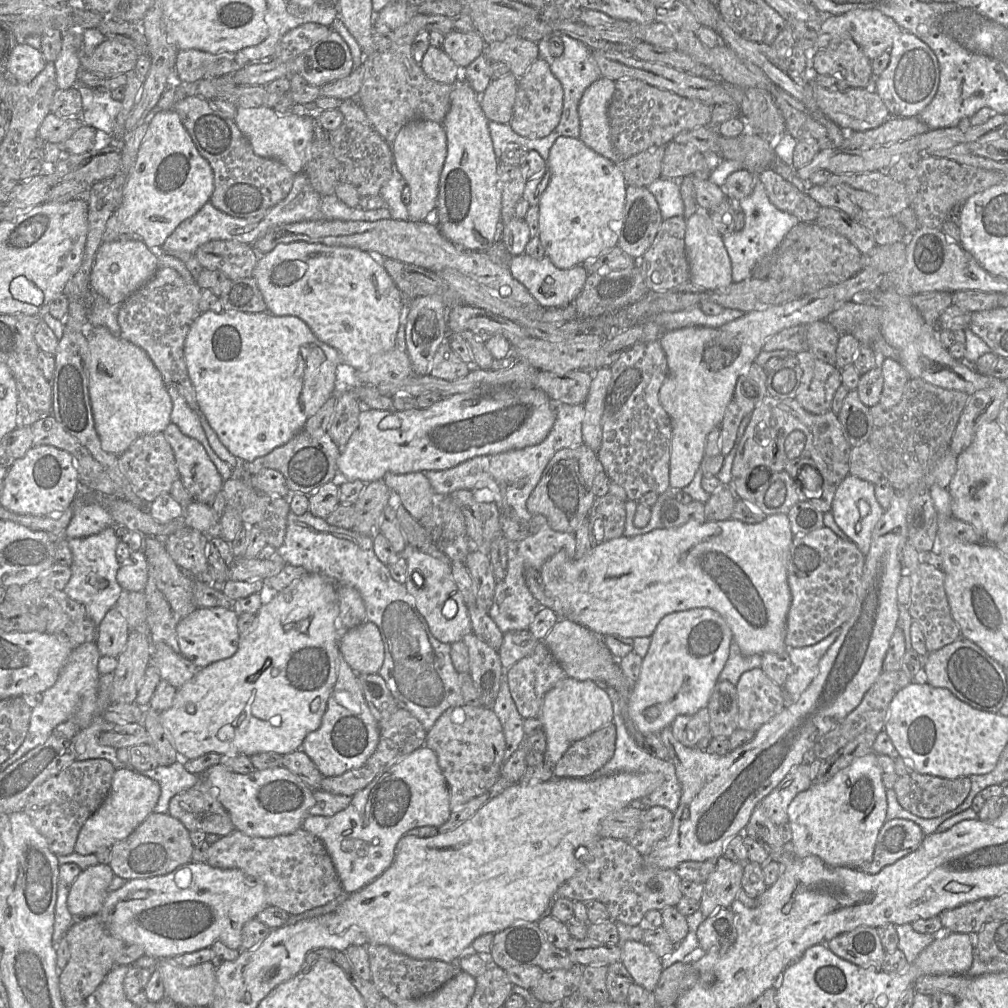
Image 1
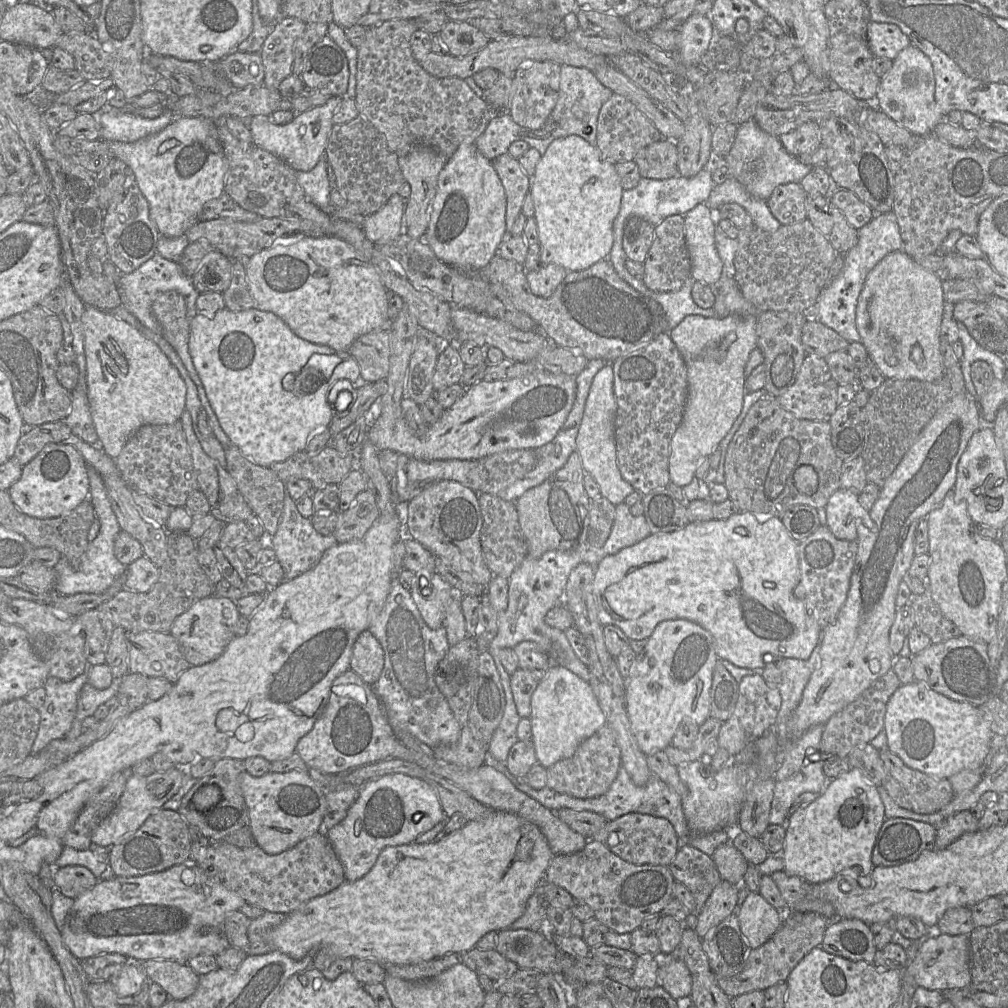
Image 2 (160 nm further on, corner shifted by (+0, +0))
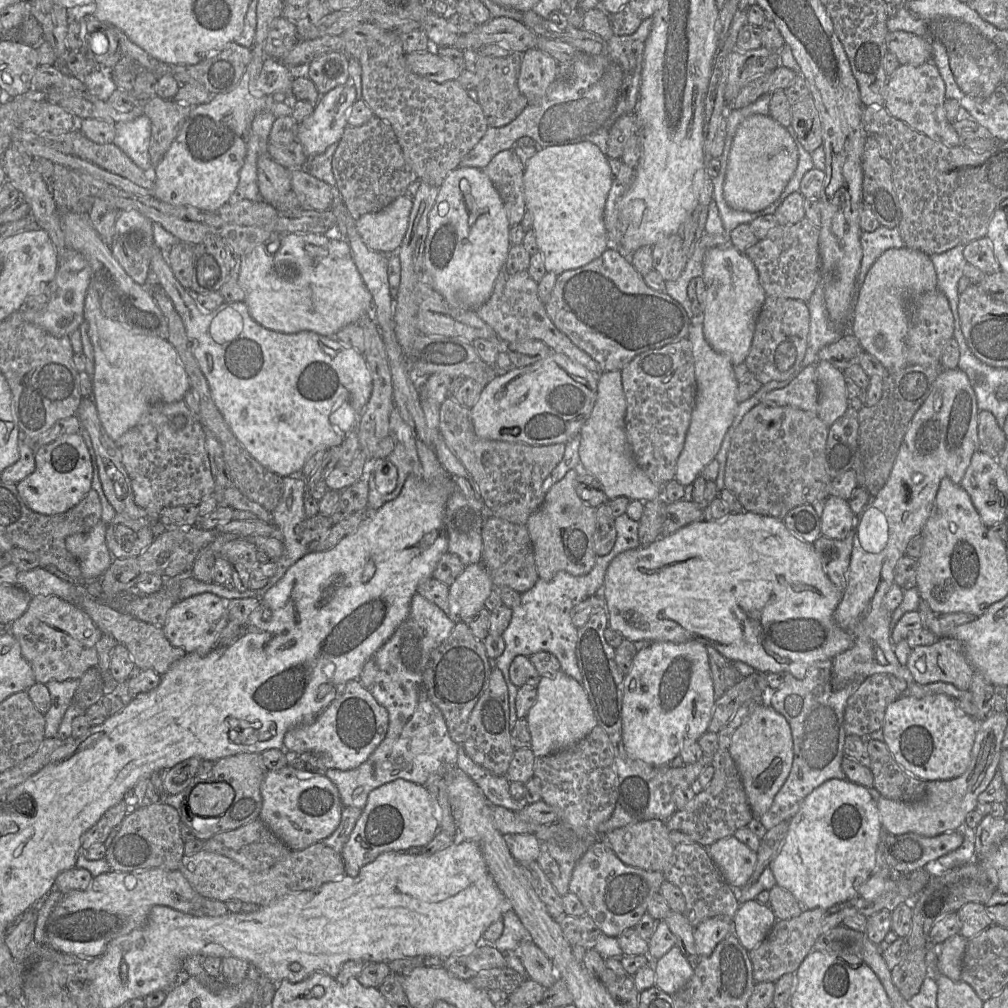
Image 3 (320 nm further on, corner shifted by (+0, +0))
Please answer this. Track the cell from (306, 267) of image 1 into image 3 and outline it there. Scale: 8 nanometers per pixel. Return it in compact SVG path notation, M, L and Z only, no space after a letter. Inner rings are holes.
M288 233L277 238L278 248L274 253L269 253L264 243L241 257L238 282L244 291L244 303L249 314L257 323L286 334L311 331L332 337L346 325L358 323L366 315L372 315L372 294L357 270L345 239L333 239L316 233Z

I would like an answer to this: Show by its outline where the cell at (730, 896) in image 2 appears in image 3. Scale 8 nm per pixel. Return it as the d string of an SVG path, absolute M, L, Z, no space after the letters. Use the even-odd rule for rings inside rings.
M714 917L701 922L694 929L696 952L699 957L709 956L727 935L732 932L732 922Z

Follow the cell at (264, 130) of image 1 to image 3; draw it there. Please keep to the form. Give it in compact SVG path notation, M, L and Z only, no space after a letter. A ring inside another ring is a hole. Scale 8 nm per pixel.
M350 79L322 95L314 111L297 125L296 140L303 146L308 157L322 154L333 143L338 142L348 126L347 117L350 108L357 100L356 89Z

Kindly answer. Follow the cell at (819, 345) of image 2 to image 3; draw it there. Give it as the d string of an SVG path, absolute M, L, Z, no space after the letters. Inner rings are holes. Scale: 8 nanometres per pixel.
M851 332L845 333L839 340L819 351L819 360L825 360L834 367L844 371L846 368L859 363L864 352L858 338Z

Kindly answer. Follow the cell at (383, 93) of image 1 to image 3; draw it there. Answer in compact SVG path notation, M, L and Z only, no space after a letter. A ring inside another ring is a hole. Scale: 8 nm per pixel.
M376 23L358 24L341 36L346 55L356 58L361 65L362 100L372 110L374 117L391 125L404 158L415 171L417 180L440 187L447 175L459 166L489 127L480 104L469 97L467 90L457 80L436 83L413 73L406 64L401 36L380 28Z

